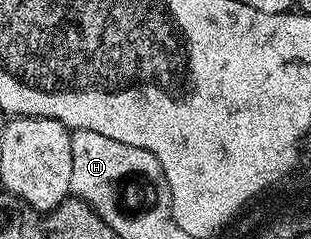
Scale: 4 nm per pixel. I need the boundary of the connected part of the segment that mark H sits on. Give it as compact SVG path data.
M75 130L70 135L72 140L72 184L73 197L87 202L105 222L108 220L108 204L112 204L112 192L116 194L120 176L126 170L144 170L156 172L160 169L160 160L144 148L132 148L132 144L120 144L120 140L108 140L100 132Z

